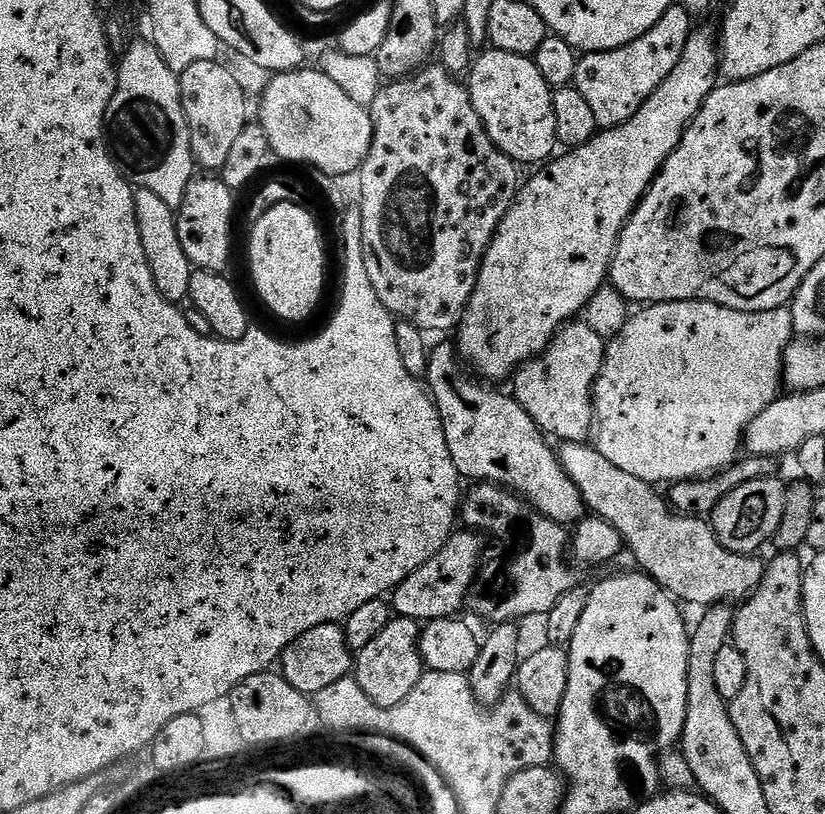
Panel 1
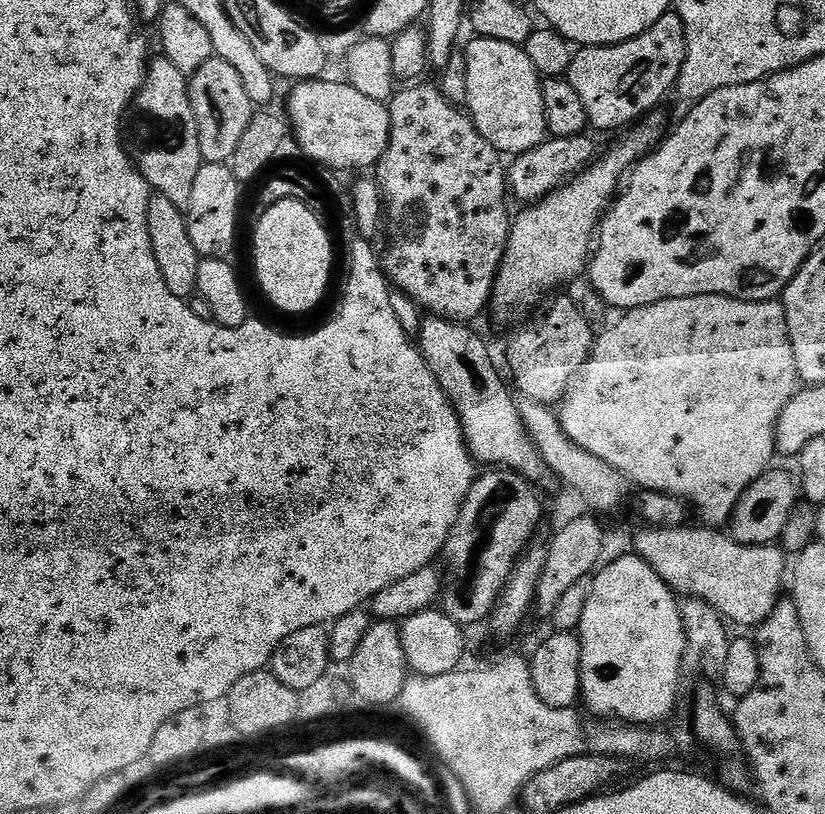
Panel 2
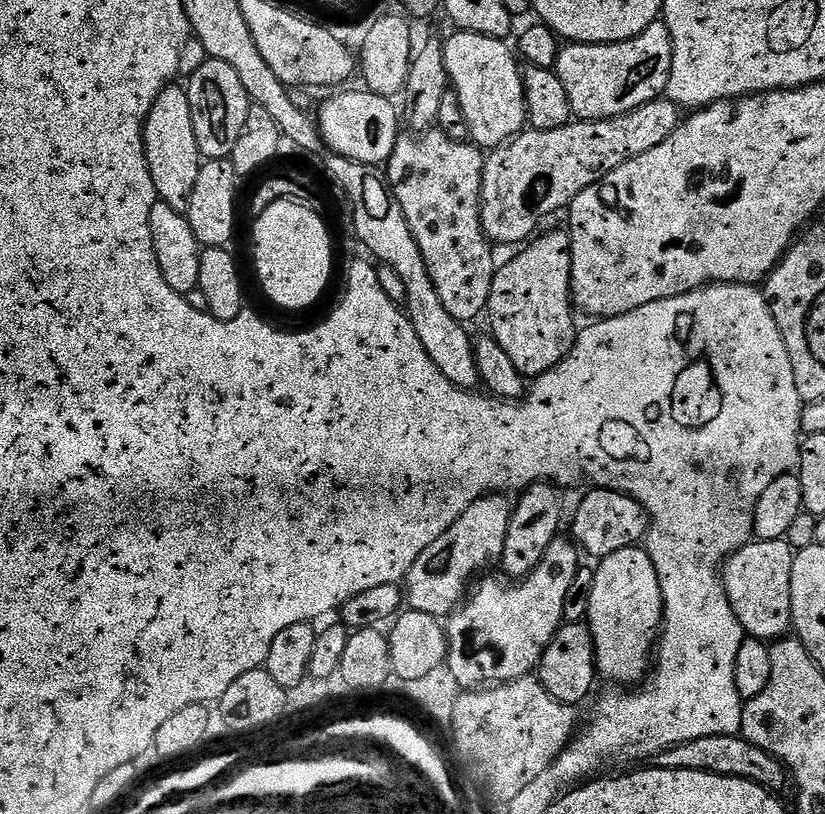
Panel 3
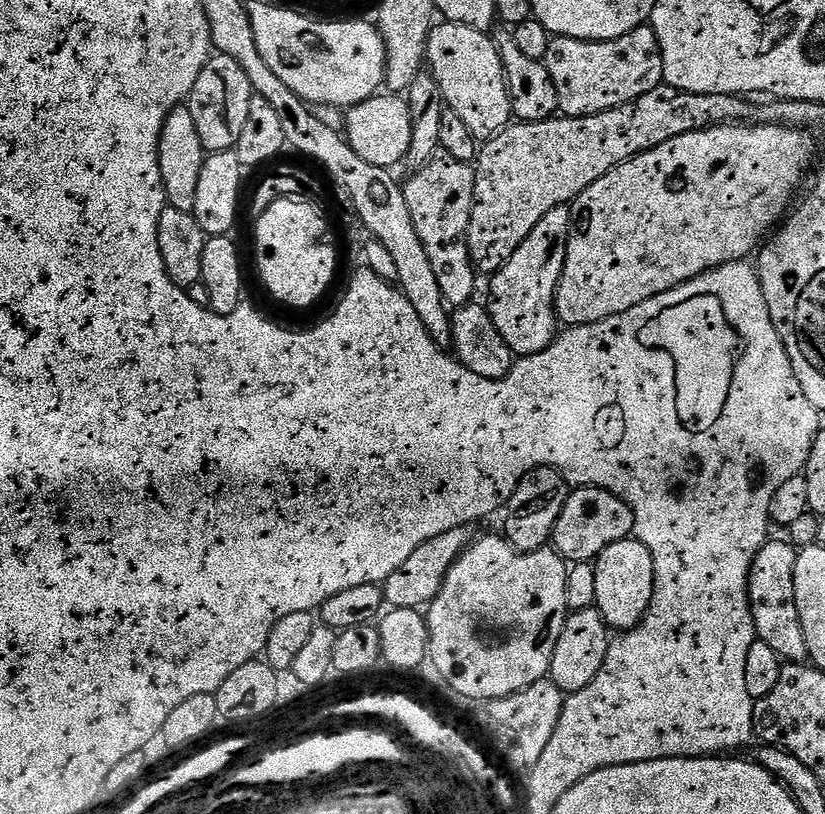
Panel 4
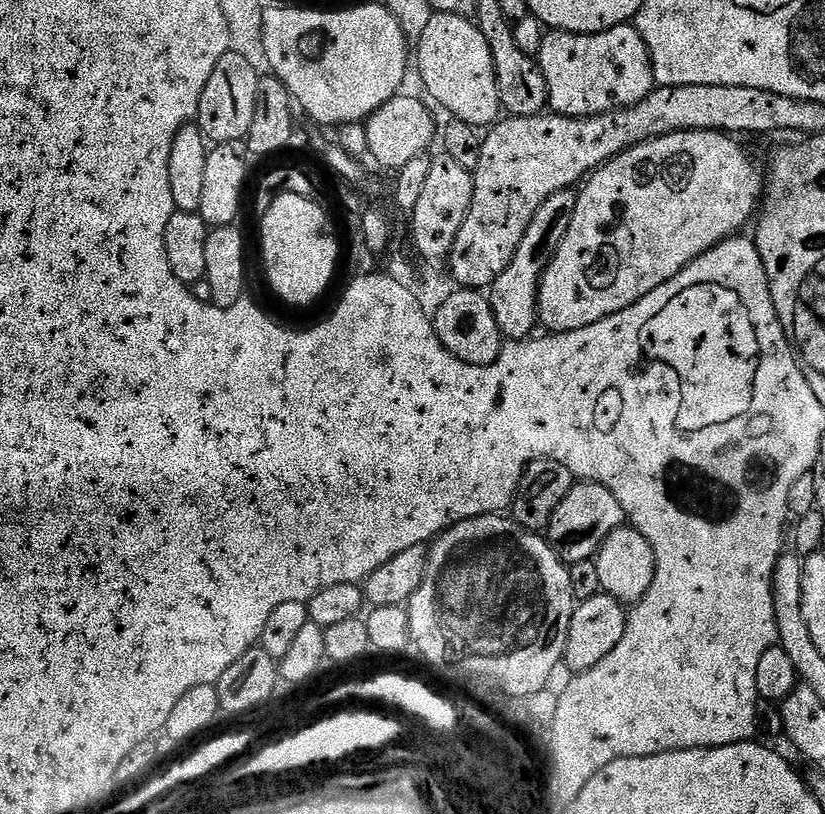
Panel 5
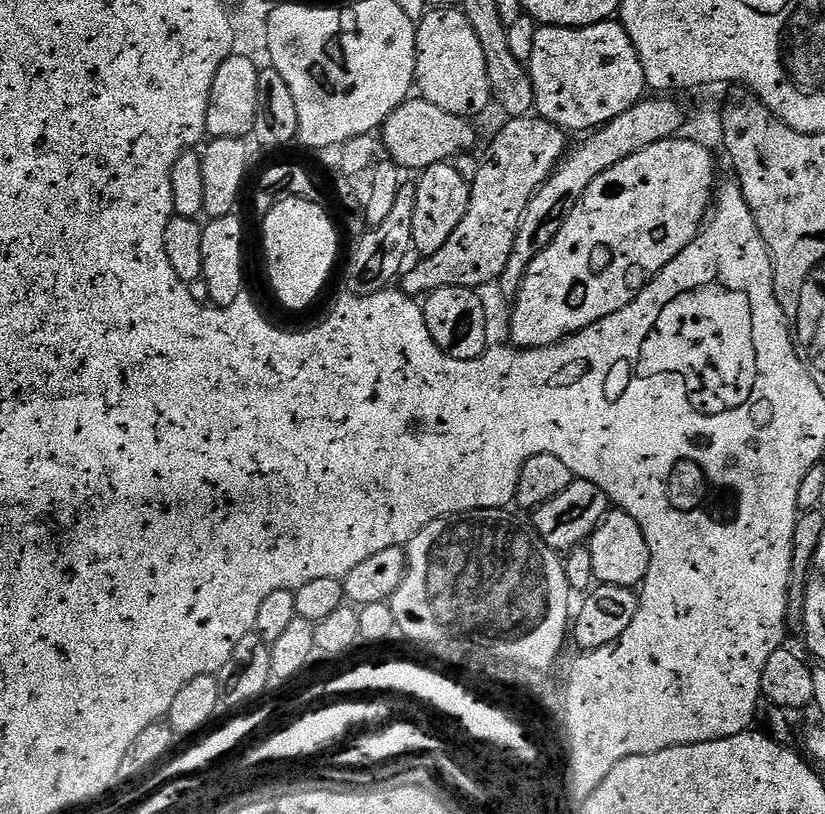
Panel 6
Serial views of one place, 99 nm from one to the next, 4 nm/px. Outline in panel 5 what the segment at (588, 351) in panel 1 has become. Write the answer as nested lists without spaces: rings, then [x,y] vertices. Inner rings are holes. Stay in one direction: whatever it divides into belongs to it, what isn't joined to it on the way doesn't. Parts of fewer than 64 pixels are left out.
[[[569,190],[559,192],[542,206],[538,206],[538,214],[534,214],[534,222],[526,226],[526,234],[522,234],[522,242],[518,246],[518,254],[502,270],[502,274],[494,283],[487,293],[490,306],[496,315],[496,321],[500,327],[501,337],[509,341],[529,339],[537,331],[538,313],[536,303],[540,293],[540,280],[548,268],[552,256],[558,250],[562,238],[566,238],[566,230],[570,226],[570,218],[574,218],[574,206],[576,205],[577,193]]]

